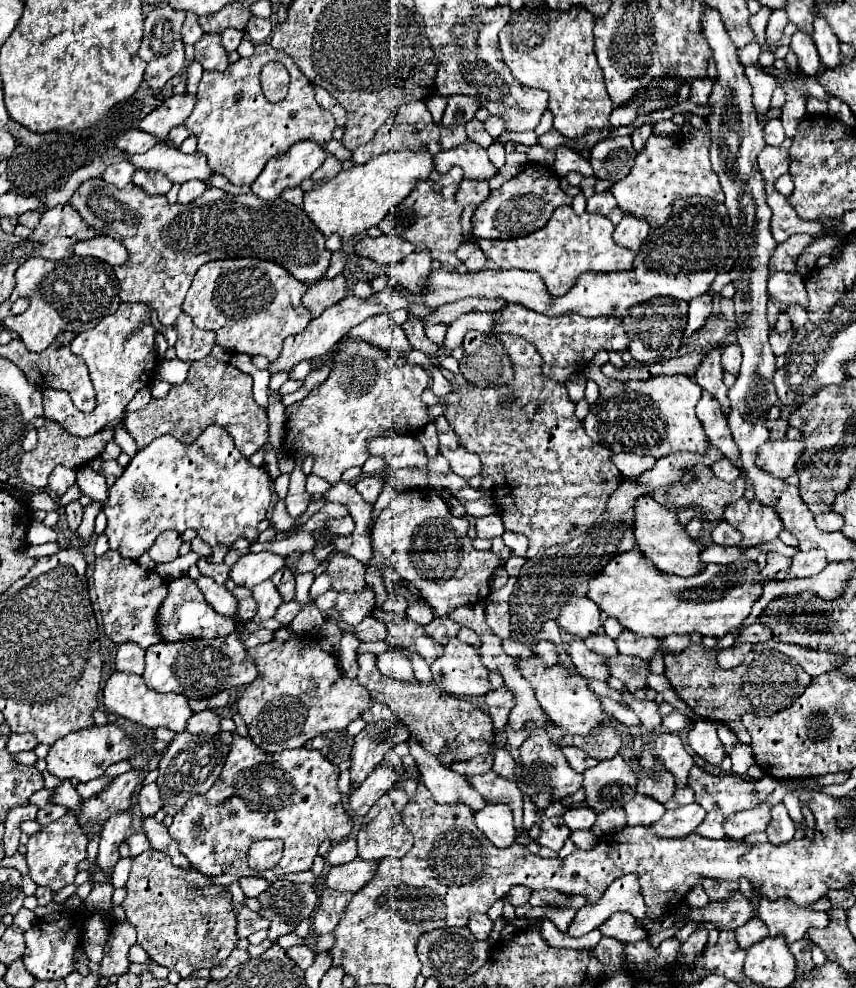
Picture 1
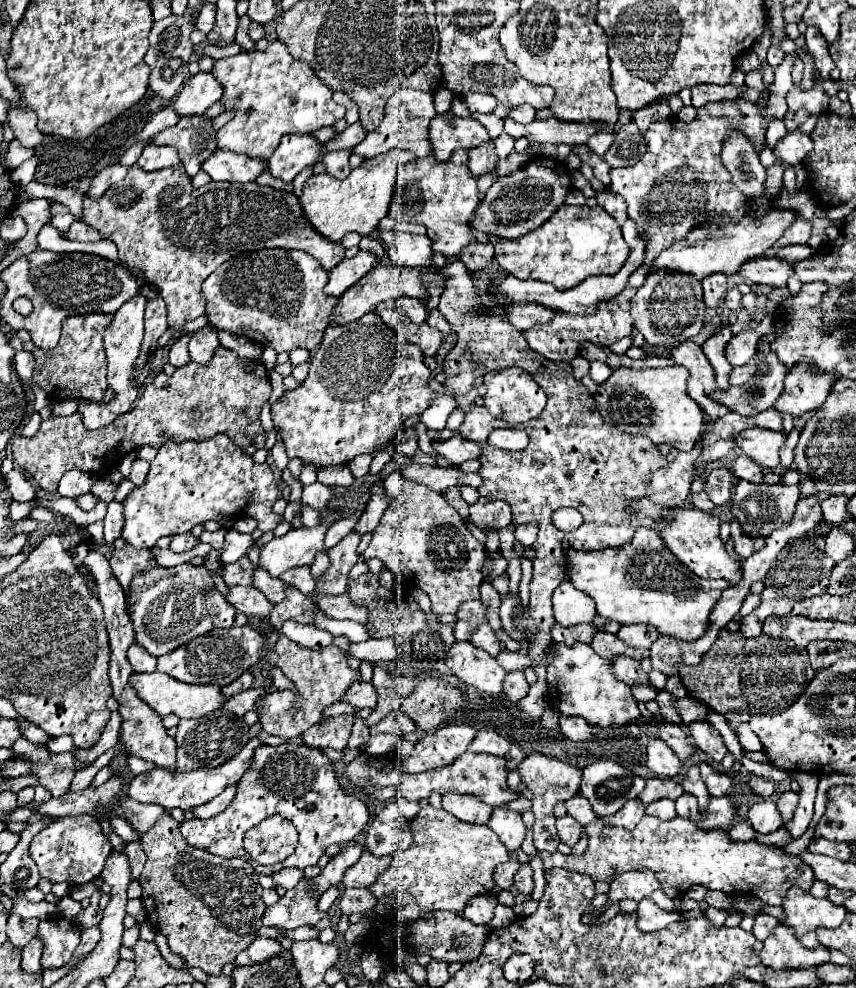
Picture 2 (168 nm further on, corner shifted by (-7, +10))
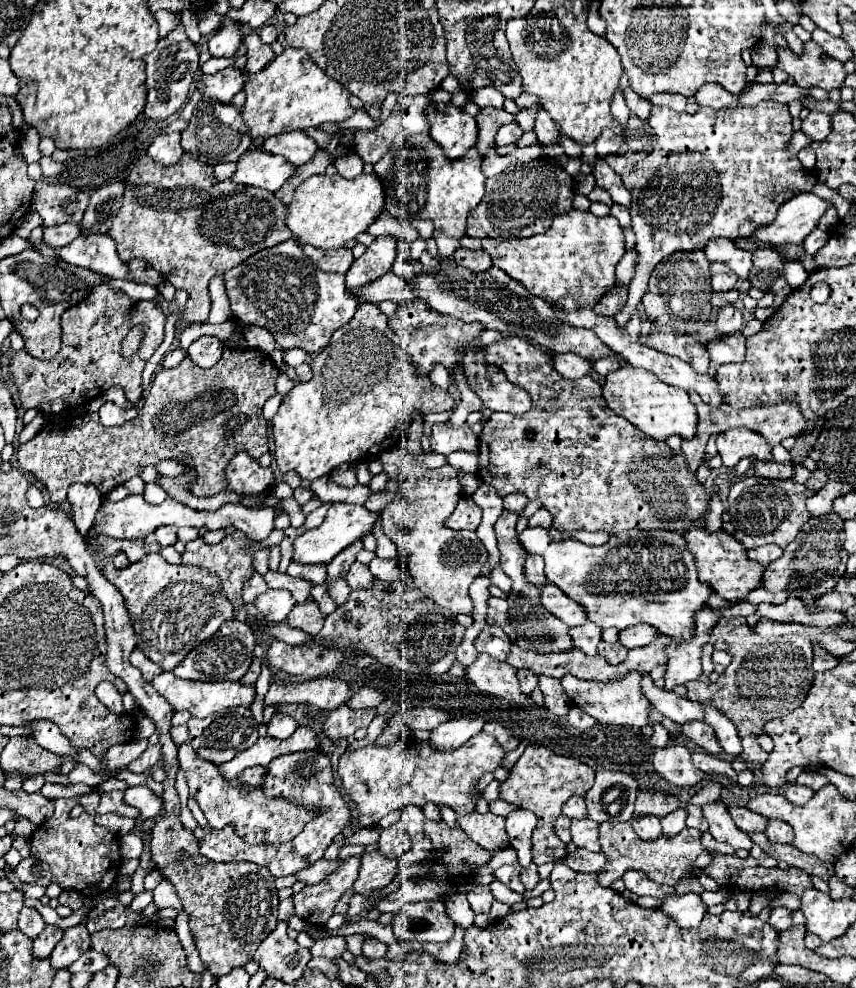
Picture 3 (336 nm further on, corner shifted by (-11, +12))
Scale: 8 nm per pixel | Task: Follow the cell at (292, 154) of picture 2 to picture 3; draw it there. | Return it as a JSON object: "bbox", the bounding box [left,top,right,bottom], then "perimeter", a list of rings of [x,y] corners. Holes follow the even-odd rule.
{"bbox":[263,131,319,167],"perimeter":[[[291,131],[267,139],[263,143],[263,149],[267,149],[273,155],[283,155],[291,165],[299,167],[309,163],[319,147],[305,131]]]}

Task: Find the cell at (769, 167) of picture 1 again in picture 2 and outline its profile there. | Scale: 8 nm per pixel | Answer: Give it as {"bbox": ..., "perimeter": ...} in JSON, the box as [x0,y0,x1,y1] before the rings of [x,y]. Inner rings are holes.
{"bbox":[775,131,813,165],"perimeter":[[[793,131],[793,133],[787,133],[775,147],[775,155],[781,163],[785,165],[797,165],[805,159],[805,155],[811,151],[813,147],[813,141],[811,141],[811,135],[803,133],[803,131]]]}

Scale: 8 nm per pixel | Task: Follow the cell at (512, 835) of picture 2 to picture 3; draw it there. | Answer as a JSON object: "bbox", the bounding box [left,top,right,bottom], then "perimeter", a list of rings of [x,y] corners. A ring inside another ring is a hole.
{"bbox":[505,809,537,867],"perimeter":[[[517,809],[509,813],[505,819],[507,835],[513,849],[519,855],[521,867],[527,867],[531,863],[531,833],[533,833],[535,823],[537,823],[537,817],[525,809]]]}

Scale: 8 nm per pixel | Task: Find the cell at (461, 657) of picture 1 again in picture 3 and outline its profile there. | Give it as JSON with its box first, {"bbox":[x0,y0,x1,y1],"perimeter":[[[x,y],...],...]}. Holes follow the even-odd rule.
{"bbox":[465,653,527,705],"perimeter":[[[481,653],[469,667],[465,667],[467,679],[477,685],[479,691],[489,693],[493,697],[501,697],[513,705],[527,705],[527,697],[519,689],[519,681],[515,677],[517,669],[509,663],[495,661]]]}

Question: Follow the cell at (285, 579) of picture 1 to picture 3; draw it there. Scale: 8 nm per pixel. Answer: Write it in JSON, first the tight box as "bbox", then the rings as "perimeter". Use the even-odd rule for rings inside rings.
{"bbox":[287,563,327,585],"perimeter":[[[291,563],[287,569],[287,575],[291,577],[301,577],[309,583],[315,585],[323,585],[327,581],[327,569],[325,565],[299,565],[299,563]]]}

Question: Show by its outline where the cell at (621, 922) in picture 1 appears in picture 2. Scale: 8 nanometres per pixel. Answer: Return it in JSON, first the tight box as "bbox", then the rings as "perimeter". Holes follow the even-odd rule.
{"bbox":[637,899,685,931],"perimeter":[[[643,899],[639,903],[637,915],[639,915],[637,925],[639,925],[641,931],[659,931],[659,929],[667,927],[673,921],[683,921],[685,919],[681,911],[663,911],[651,899]]]}

